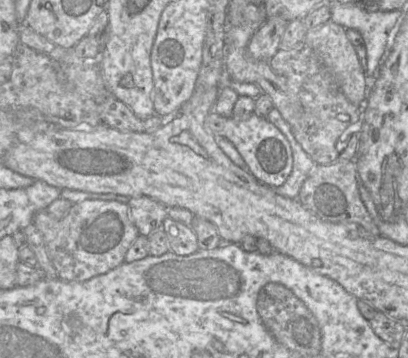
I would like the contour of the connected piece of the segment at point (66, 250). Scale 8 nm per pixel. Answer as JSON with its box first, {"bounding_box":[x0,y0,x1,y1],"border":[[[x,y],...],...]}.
{"bounding_box":[33,200,139,282],"border":[[[85,200],[74,204],[59,220],[51,217],[46,209],[37,212],[33,222],[43,235],[59,279],[68,282],[84,282],[118,267],[139,236],[128,205],[117,201]]]}

